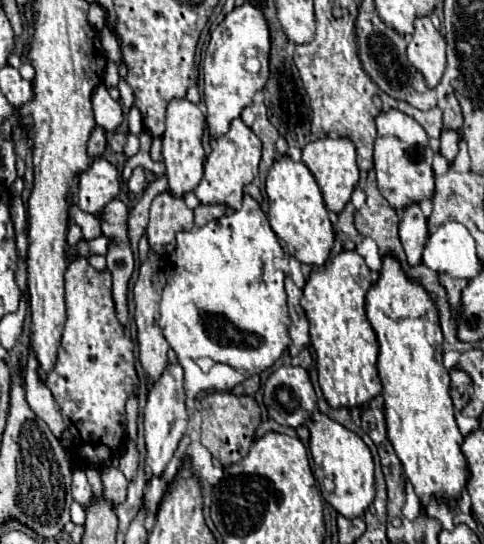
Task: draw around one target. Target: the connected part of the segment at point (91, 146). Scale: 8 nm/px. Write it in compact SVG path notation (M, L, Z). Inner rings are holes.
M96 126L92 130L90 140L88 140L88 156L90 158L96 158L96 156L100 156L104 152L104 148L106 148L106 136L102 134L102 128Z

